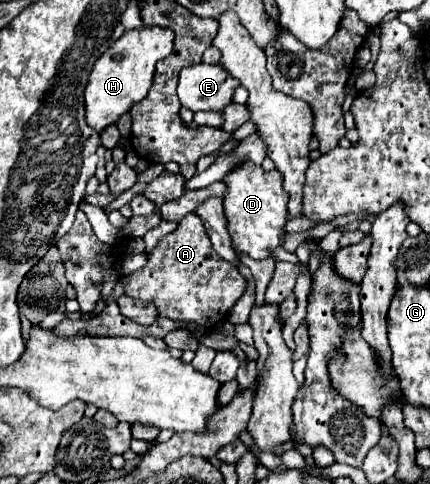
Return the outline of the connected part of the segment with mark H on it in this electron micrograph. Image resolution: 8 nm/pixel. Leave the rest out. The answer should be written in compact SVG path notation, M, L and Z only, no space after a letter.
M144 26L142 30L128 30L124 32L110 48L104 52L90 74L90 82L86 86L86 122L96 132L102 132L106 126L116 124L116 120L128 112L136 102L146 98L154 66L158 60L172 54L174 48L174 32L162 26Z

